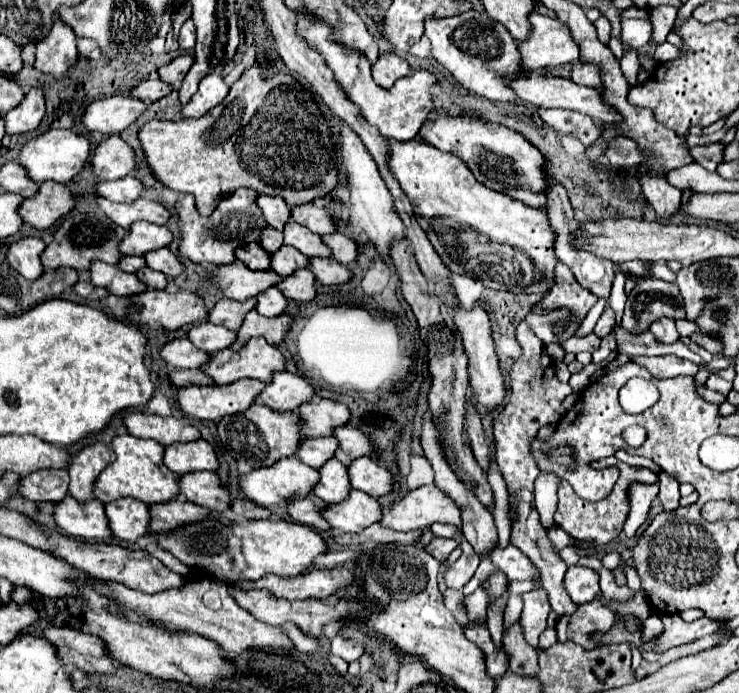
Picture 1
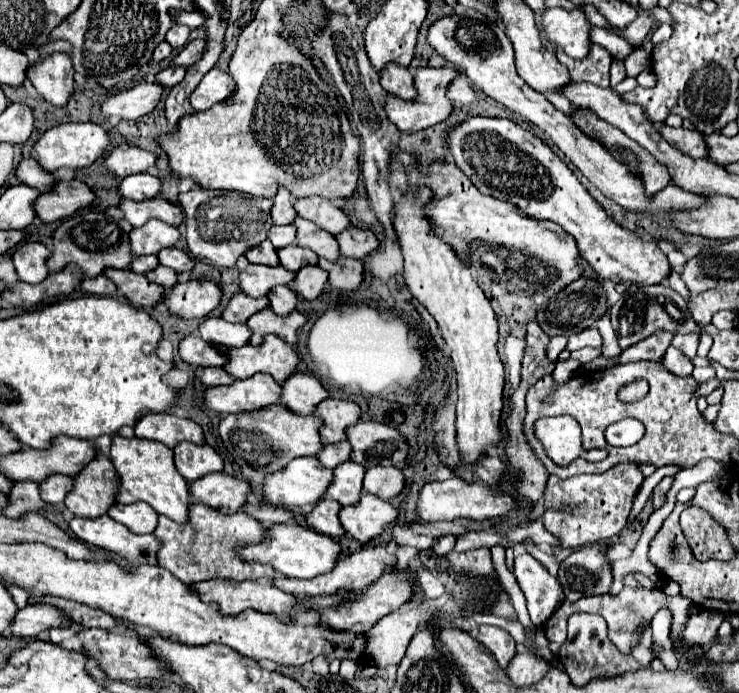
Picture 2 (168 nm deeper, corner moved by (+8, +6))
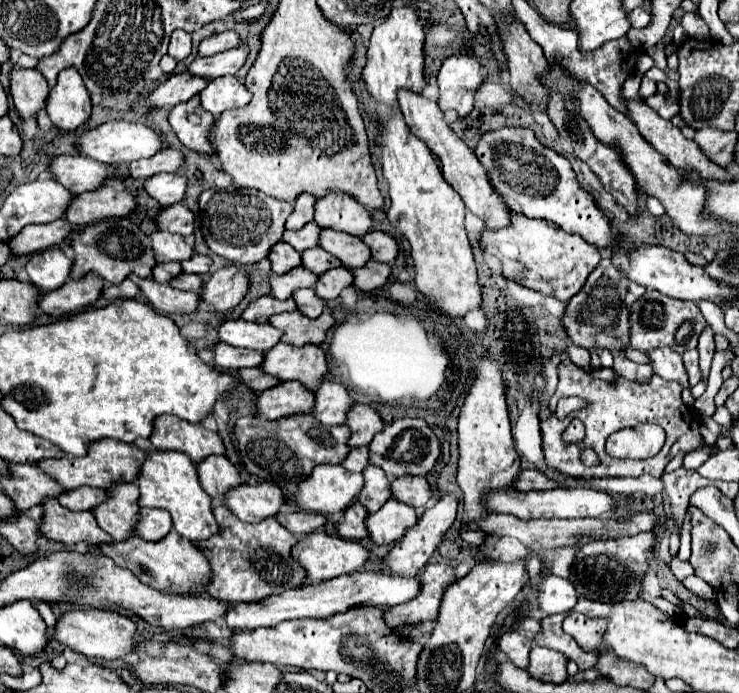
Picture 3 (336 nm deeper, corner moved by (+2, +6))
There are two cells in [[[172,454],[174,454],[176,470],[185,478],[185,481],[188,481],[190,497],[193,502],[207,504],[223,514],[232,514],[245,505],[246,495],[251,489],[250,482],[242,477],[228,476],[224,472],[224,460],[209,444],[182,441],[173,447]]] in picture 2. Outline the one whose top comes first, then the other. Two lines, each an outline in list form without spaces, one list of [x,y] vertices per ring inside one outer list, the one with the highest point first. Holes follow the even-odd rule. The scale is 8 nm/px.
[[[179,442],[172,449],[174,464],[185,481],[193,482],[210,472],[224,471],[224,460],[207,443]]]
[[[224,471],[209,474],[188,482],[193,502],[207,504],[223,514],[232,514],[242,509],[250,482],[244,478],[228,476]]]

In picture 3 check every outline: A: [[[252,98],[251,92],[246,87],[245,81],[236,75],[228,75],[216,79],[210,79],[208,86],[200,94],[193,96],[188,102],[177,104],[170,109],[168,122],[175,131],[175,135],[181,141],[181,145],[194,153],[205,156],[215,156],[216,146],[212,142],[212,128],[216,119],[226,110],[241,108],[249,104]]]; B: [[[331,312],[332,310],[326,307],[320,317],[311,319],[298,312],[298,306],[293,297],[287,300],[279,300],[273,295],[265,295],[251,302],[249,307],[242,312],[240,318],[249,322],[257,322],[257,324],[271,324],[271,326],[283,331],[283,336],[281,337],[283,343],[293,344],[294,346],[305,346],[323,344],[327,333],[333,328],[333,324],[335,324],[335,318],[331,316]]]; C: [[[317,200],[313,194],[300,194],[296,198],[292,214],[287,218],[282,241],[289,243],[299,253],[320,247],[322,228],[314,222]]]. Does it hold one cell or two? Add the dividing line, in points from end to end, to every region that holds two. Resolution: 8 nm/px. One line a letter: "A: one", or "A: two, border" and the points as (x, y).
A: two, border (198, 95), (200, 104), (215, 119)
B: two, border (297, 311), (276, 313), (268, 320), (268, 323)
C: two, border (313, 221), (305, 223), (299, 229), (286, 229)

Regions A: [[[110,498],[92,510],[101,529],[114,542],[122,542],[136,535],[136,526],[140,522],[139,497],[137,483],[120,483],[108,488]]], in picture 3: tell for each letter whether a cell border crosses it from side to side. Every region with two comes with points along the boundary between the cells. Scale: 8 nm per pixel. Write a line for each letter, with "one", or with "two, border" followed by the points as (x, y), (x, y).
A: one

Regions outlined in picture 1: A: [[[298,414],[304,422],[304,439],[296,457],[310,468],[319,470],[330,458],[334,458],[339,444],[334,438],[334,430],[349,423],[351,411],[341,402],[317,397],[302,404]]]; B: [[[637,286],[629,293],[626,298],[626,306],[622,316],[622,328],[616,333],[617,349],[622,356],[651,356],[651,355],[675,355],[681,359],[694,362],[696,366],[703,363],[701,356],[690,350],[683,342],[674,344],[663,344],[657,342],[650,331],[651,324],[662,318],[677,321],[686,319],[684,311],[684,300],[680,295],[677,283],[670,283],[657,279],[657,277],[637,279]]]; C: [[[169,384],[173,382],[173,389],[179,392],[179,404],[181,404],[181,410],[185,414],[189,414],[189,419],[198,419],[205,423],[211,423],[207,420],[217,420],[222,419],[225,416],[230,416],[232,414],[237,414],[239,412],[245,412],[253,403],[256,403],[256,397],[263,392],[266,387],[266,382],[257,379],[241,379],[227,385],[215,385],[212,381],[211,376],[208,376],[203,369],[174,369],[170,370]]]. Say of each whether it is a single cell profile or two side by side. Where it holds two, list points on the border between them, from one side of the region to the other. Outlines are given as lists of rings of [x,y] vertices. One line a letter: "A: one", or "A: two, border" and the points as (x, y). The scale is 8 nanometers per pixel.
A: two, border (333, 436), (318, 437), (304, 437)
B: two, border (622, 327), (634, 333), (649, 331)
C: two, border (214, 385), (192, 384), (179, 386), (176, 389)

